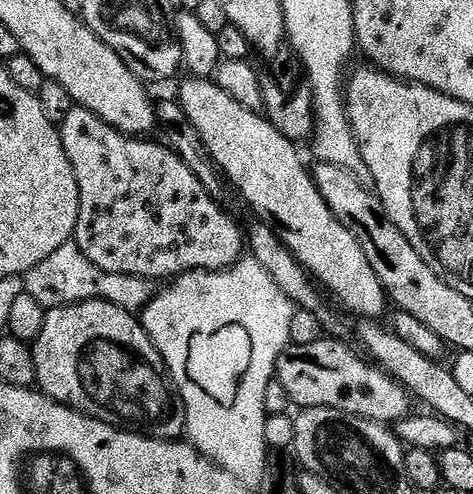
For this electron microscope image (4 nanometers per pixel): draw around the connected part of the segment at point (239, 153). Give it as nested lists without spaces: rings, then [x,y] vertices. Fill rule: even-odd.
[[[190,77],[182,87],[182,92],[176,95],[182,104],[184,113],[188,113],[188,121],[196,125],[196,133],[206,146],[206,152],[217,165],[219,171],[228,180],[229,186],[236,189],[246,198],[246,203],[255,211],[257,218],[266,223],[288,245],[290,252],[296,256],[298,262],[310,272],[311,276],[327,292],[331,291],[348,310],[354,315],[363,315],[366,321],[381,320],[381,315],[388,308],[388,296],[382,288],[382,282],[376,277],[376,269],[368,265],[368,257],[364,257],[364,249],[360,249],[360,241],[336,221],[332,209],[320,197],[320,189],[316,189],[313,174],[302,164],[298,156],[299,148],[288,137],[284,137],[276,130],[265,114],[244,109],[237,101],[232,101],[224,89],[206,77]]]

